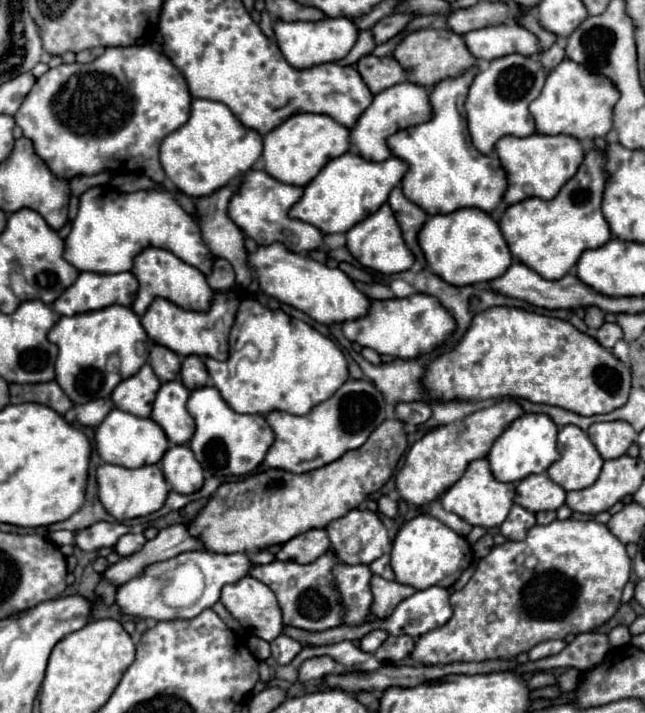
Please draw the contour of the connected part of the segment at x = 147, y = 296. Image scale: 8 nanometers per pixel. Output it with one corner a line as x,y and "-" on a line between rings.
155,247
143,249
135,257
133,275
139,281
139,293
137,293
137,301
133,303
131,309
139,317
149,309
149,305
153,303
155,297
163,297
167,301
173,301
177,307
189,309
189,311
207,311
209,305
213,303
213,297
215,297
215,291
209,287
205,275
199,269
183,263
179,257
175,257
173,253
169,253
165,249
155,249

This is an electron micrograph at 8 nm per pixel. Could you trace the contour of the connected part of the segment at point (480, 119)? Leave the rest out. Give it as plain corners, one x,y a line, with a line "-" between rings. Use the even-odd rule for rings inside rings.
507,55
493,59
485,71
475,75
465,101
465,111
473,145
483,155
491,155
495,151
495,143
505,135
529,137
535,133
535,121
529,113
529,103
539,97
545,77
547,73
539,57
523,55

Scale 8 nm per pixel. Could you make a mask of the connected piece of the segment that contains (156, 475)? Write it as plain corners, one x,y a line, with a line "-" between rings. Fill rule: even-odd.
103,463
97,469
97,483
99,483
99,499
101,499
103,507
117,521
135,519
135,517
155,513
163,507
163,503
169,495
169,487
167,487
167,481
161,473
159,463
157,465
145,465
145,467
139,467
139,469
127,469
127,467
121,467
121,465

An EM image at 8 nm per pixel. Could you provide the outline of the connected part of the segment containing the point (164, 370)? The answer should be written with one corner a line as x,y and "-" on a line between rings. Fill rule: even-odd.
153,345
151,347
149,365
153,365
153,371
157,373
157,377
161,379
161,383
179,379
181,361
183,359
177,357
177,353
169,353
169,349
161,349
161,345

